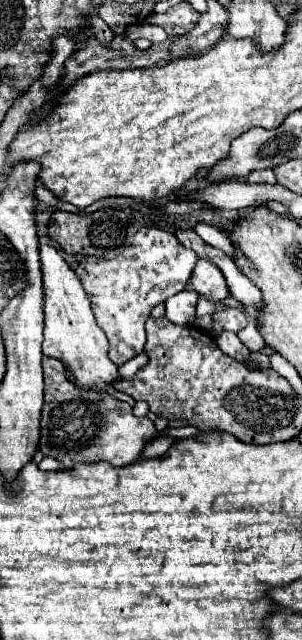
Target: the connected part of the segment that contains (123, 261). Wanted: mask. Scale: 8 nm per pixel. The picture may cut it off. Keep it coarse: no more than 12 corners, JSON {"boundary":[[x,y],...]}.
{"boundary":[[141,228],[117,258],[87,260],[91,310],[121,366],[145,320],[185,290],[197,254]]}

